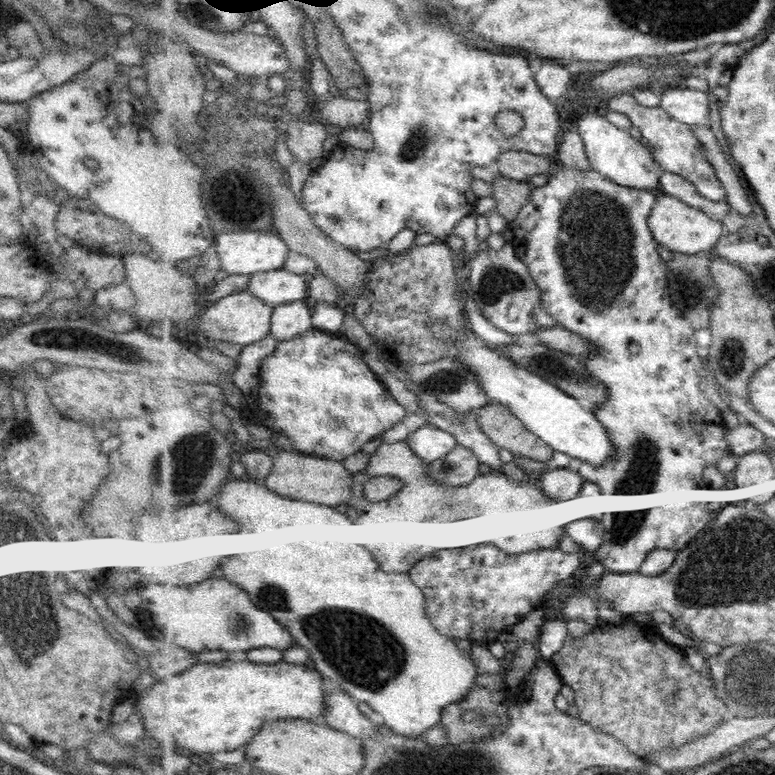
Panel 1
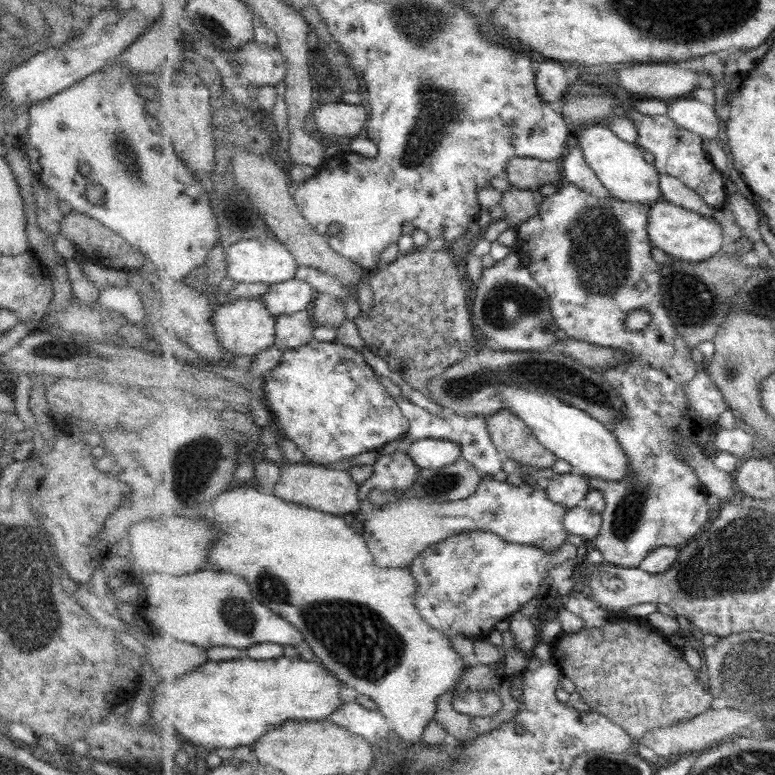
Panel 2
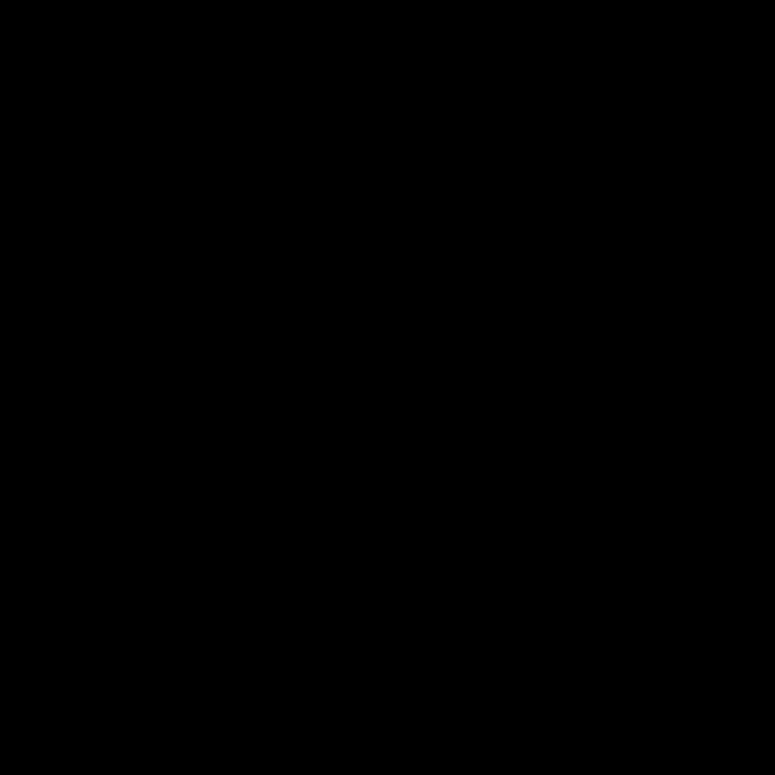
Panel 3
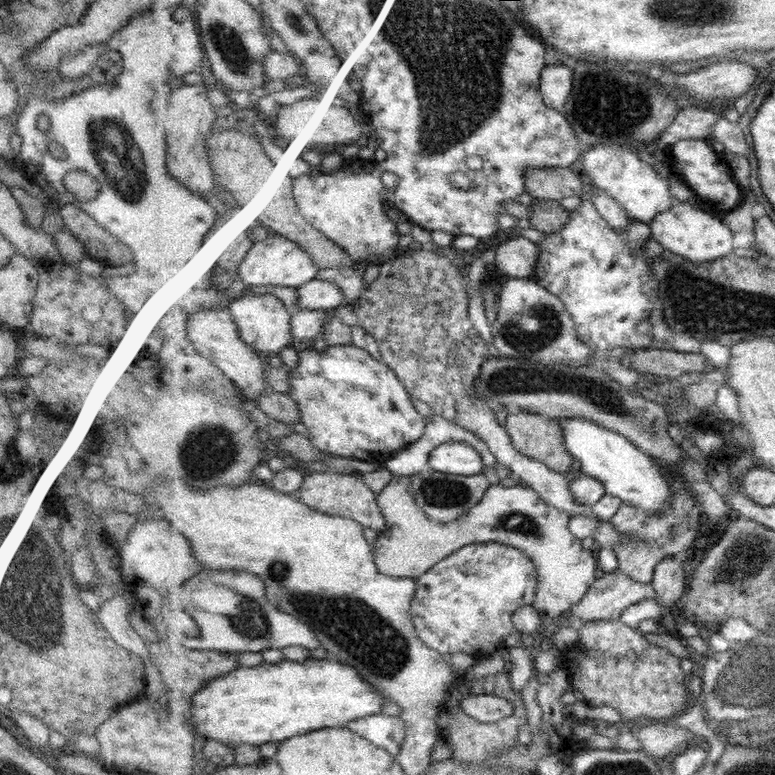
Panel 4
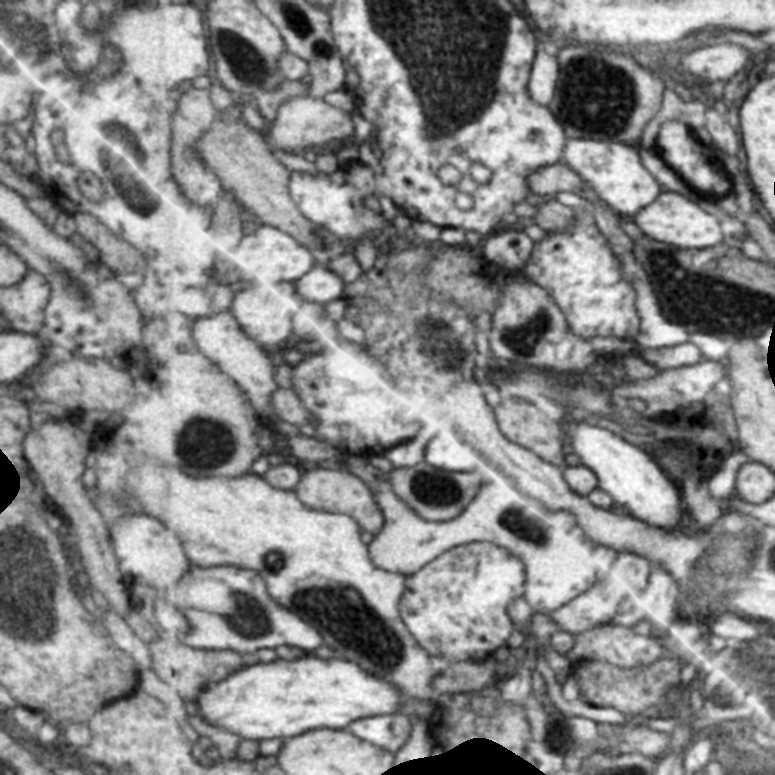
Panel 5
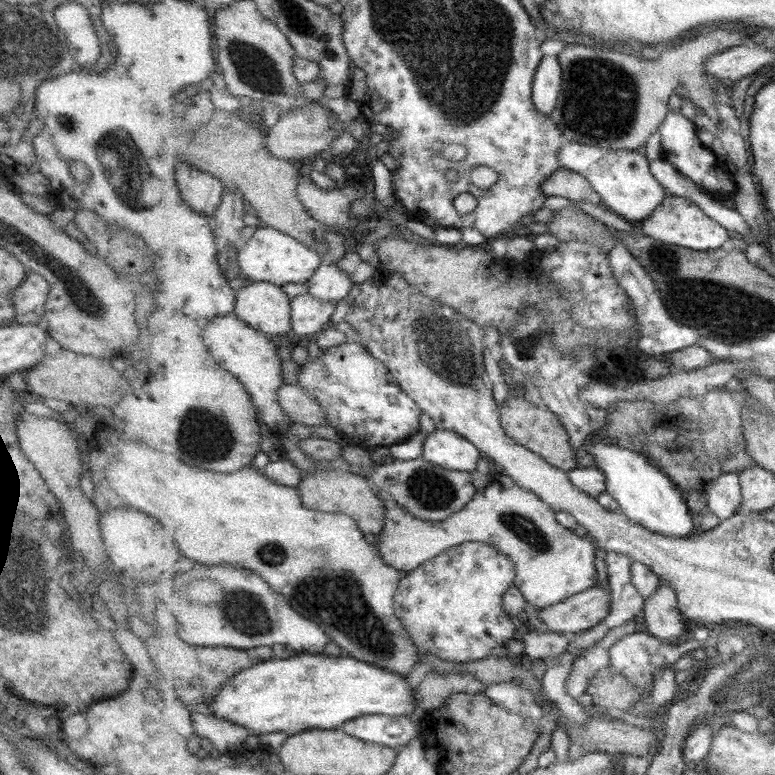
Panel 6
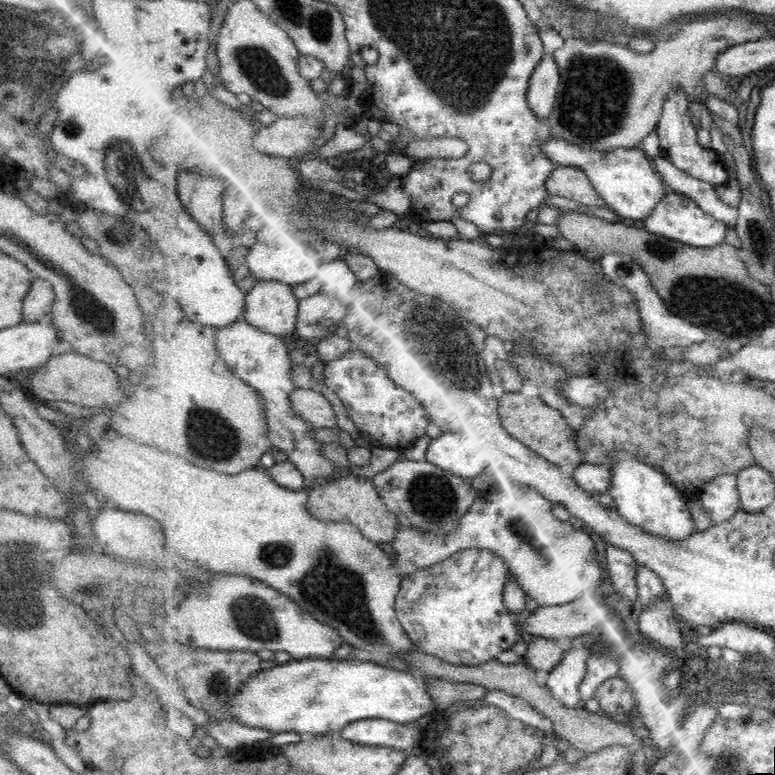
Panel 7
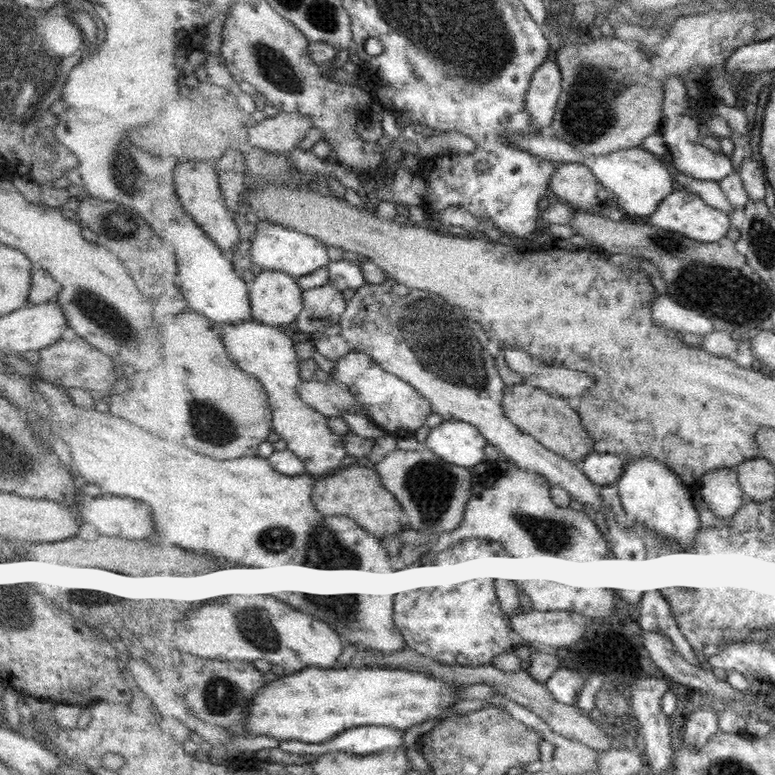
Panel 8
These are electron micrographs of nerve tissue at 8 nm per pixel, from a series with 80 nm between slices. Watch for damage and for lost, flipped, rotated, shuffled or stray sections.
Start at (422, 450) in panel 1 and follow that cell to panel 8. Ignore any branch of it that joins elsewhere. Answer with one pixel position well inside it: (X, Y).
(458, 443)

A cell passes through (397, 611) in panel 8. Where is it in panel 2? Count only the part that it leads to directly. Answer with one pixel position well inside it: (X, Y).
(469, 583)

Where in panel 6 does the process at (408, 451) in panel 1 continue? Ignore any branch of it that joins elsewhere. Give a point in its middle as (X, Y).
(553, 563)

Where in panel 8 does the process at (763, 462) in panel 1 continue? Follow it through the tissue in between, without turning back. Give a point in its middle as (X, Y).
(759, 480)

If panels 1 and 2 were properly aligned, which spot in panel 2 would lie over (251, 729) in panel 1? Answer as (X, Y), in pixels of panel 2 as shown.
(251, 727)

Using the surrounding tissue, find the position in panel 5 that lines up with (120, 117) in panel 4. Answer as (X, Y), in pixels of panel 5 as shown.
(126, 120)

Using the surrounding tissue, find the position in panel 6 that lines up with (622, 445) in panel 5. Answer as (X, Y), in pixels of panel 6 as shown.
(625, 448)

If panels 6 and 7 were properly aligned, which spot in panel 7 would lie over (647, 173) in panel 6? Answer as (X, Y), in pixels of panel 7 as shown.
(645, 170)

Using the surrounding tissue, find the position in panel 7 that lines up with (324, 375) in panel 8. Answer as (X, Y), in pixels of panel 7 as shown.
(326, 382)

